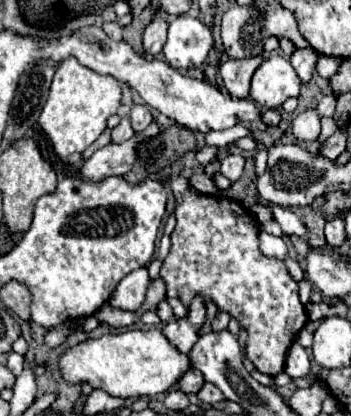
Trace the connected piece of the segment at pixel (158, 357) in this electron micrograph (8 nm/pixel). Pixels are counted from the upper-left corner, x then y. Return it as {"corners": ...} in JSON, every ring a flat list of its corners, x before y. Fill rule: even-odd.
{"corners":[[157,328,87,338,85,342,67,348,67,354,59,356,59,372,65,382,91,384,117,398,139,398,167,392,189,366,189,356,177,352]]}

